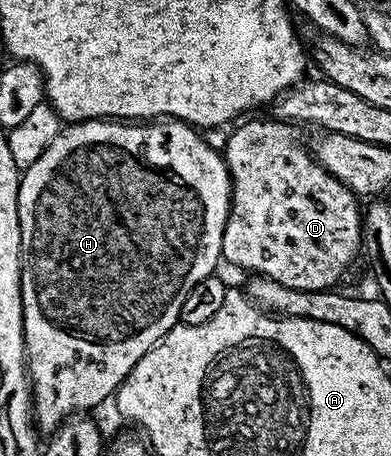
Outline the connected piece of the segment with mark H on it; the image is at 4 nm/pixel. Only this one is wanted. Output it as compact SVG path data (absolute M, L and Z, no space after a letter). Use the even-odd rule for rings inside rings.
M177 118L166 120L147 120L142 124L128 124L123 120L88 120L86 122L73 122L62 127L60 133L41 152L40 156L31 166L22 171L19 179L19 195L17 196L17 212L19 213L19 299L23 305L23 348L25 351L25 365L31 384L33 399L33 421L40 431L54 432L61 423L72 417L76 412L87 412L90 406L98 404L102 398L110 399L118 390L127 374L145 356L145 352L159 343L177 325L183 309L183 296L193 283L216 273L215 265L220 265L223 252L223 229L227 223L227 213L231 210L231 174L227 171L227 163L218 149L214 150L205 139L199 138L200 131L187 122L180 122Z

